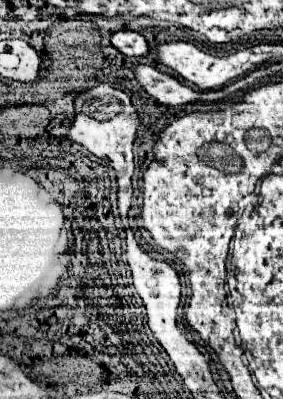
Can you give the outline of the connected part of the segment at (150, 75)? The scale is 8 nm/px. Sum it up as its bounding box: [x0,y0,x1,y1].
[133,62,221,106]

